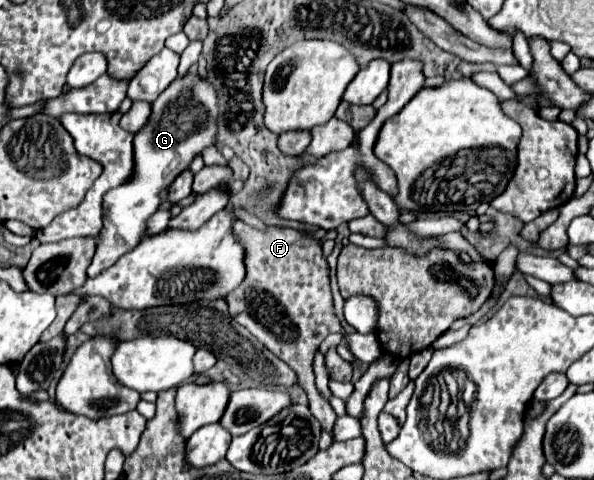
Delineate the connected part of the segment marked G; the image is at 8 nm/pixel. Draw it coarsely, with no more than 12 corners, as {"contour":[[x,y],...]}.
{"contour":[[176,78],[134,136],[134,176],[104,196],[88,276],[130,252],[158,192],[216,142],[216,92]]}

